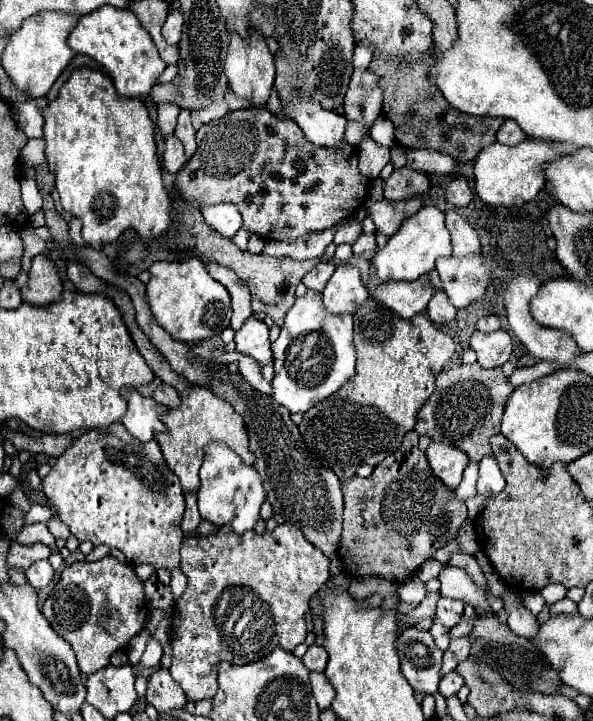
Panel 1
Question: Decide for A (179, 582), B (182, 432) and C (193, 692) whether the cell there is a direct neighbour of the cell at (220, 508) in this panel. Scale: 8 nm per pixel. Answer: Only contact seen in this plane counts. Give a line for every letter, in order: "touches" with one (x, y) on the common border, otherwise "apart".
A: apart
B: touches (230, 448)
C: touches (235, 531)

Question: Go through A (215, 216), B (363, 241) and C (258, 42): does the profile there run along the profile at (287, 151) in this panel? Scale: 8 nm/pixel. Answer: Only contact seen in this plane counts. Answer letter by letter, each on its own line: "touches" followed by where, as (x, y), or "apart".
A: touches (227, 202)
B: apart
C: touches (256, 107)

